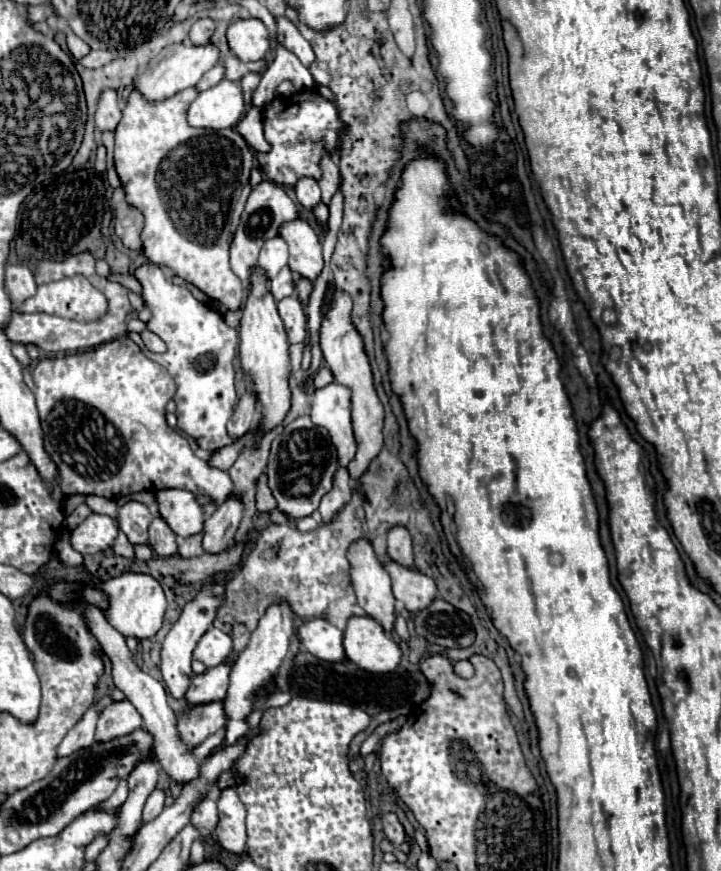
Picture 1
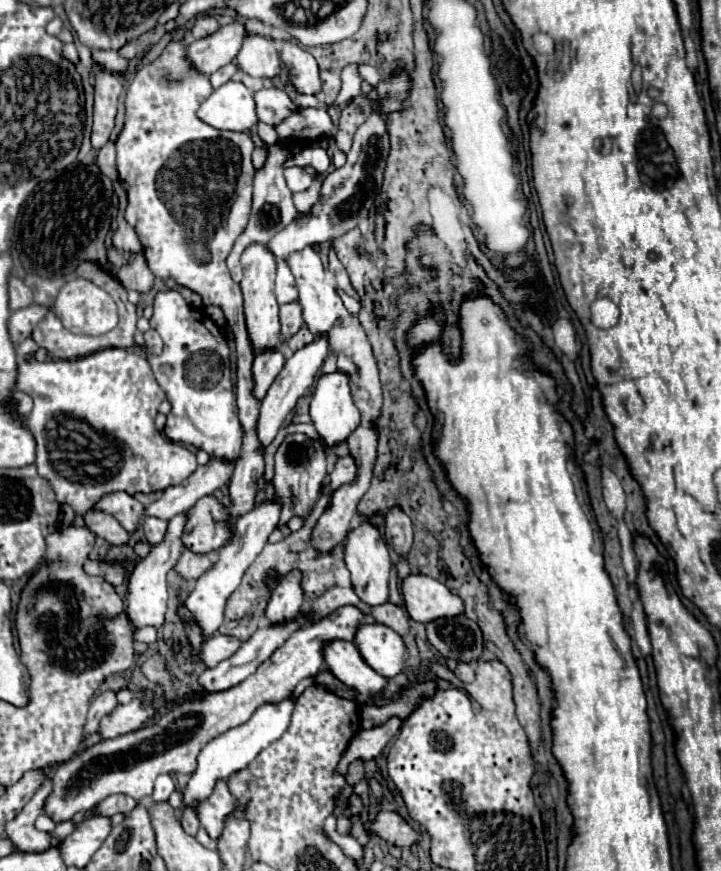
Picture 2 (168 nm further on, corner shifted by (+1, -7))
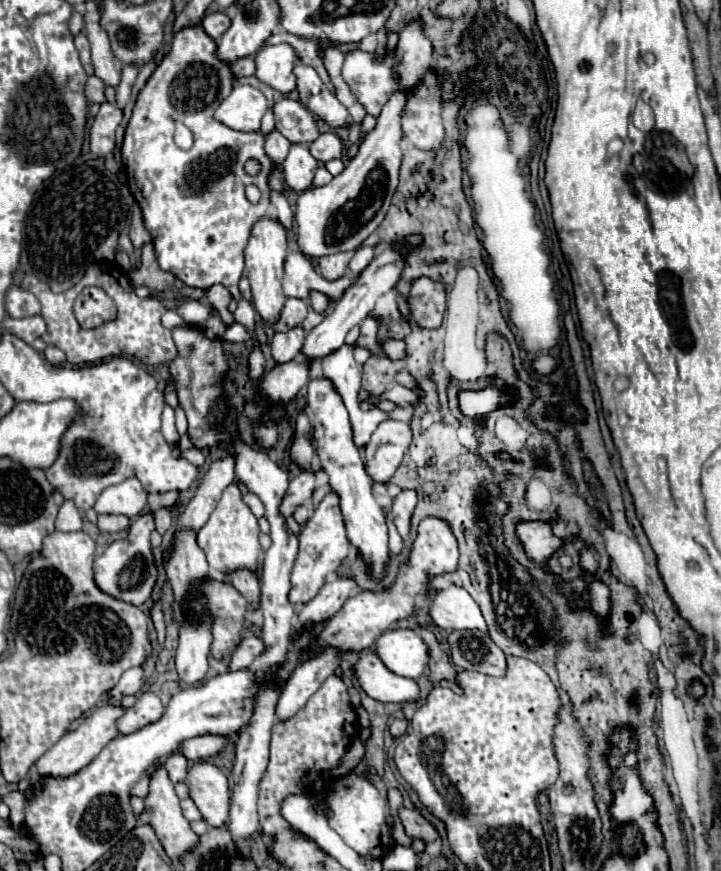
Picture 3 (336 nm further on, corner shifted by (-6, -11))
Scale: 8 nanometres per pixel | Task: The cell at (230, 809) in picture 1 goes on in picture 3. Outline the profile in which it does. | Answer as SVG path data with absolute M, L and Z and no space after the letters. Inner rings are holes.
M209 760L195 762L187 772L187 788L209 826L225 824L229 816L227 776Z

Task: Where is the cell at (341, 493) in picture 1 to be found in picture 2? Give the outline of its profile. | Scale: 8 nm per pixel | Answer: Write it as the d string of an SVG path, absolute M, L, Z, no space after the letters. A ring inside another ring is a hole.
M338 458L334 470L330 472L330 484L324 486L324 494L332 494L336 492L336 488L340 488L342 484L348 484L356 478L356 464L354 460L348 458Z

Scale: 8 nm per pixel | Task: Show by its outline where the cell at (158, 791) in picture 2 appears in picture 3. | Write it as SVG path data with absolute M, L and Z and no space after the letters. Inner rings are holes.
M171 752L165 760L165 768L169 772L169 778L171 782L185 782L185 776L187 776L187 758L181 754L181 752Z

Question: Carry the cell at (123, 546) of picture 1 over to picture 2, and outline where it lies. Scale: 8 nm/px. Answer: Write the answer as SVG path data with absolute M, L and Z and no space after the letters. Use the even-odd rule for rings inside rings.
M96 508L88 510L84 514L84 520L86 520L86 526L100 538L104 538L106 542L114 544L114 546L122 546L122 544L128 544L128 532L118 524L116 518L112 518L110 514L106 512L100 512Z

